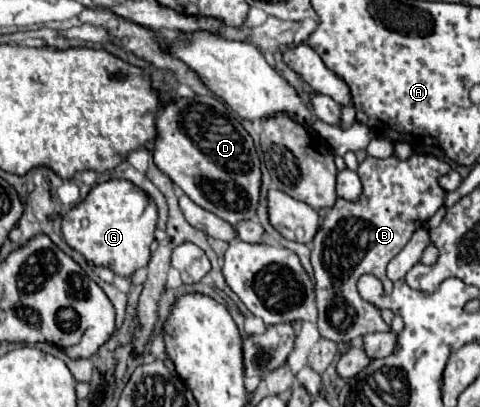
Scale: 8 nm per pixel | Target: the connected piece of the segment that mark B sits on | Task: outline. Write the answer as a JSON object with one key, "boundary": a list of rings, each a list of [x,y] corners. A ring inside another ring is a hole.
{"boundary":[[[418,152],[406,160],[396,156],[384,160],[368,156],[358,166],[364,190],[362,200],[350,204],[348,200],[338,198],[334,208],[324,216],[312,248],[318,330],[324,338],[332,342],[350,342],[376,332],[376,328],[388,330],[380,310],[360,298],[356,282],[362,274],[376,274],[382,280],[386,294],[392,292],[392,280],[386,276],[386,266],[408,244],[412,234],[442,208],[446,192],[438,188],[438,176],[446,172],[450,172],[450,166],[444,160]]]}

